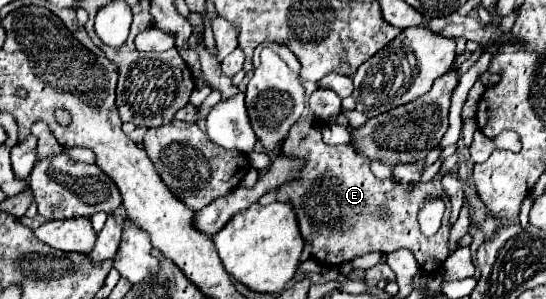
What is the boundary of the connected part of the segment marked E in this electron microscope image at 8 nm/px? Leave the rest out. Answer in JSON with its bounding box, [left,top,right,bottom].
[259,116,451,274]

